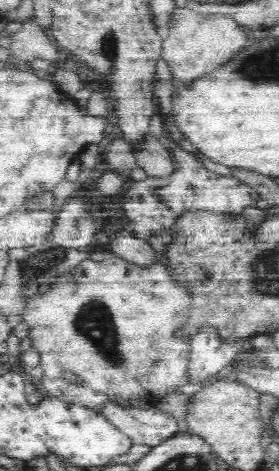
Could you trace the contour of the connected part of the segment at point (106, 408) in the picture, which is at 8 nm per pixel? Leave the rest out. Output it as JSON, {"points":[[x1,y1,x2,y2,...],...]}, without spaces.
{"points":[[111,399,104,400,93,408,129,436,133,444,156,446,166,436,172,436,182,424,160,405,148,408,136,408,132,405,124,407]]}

